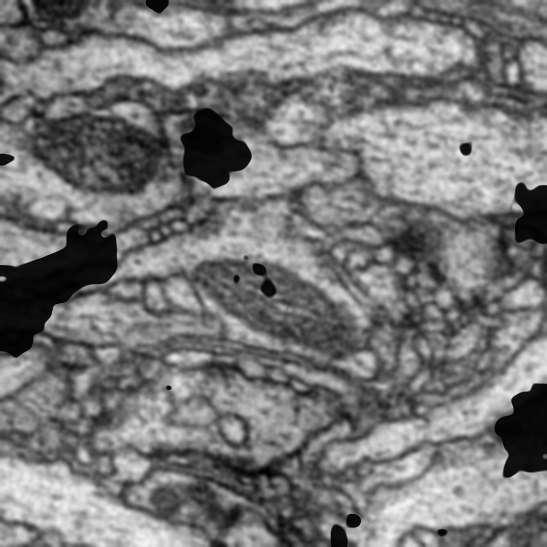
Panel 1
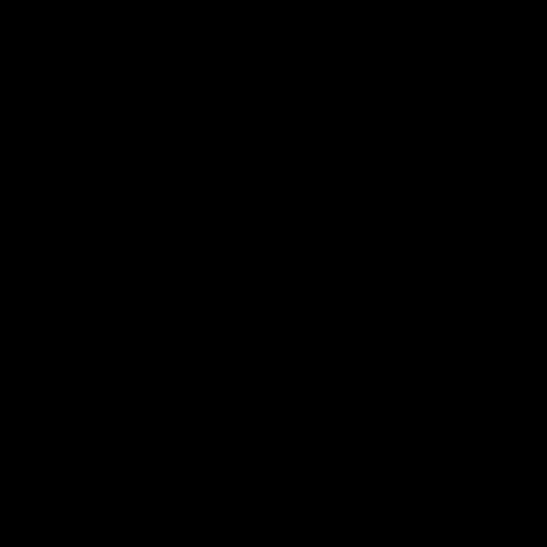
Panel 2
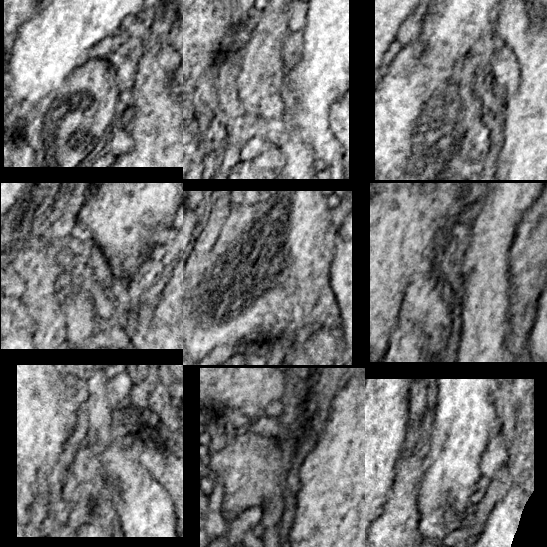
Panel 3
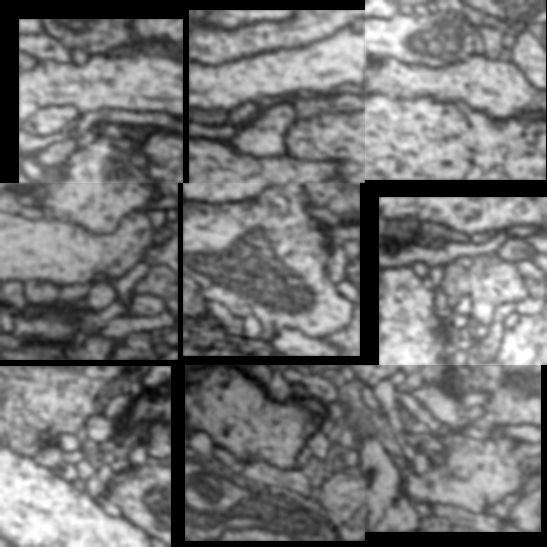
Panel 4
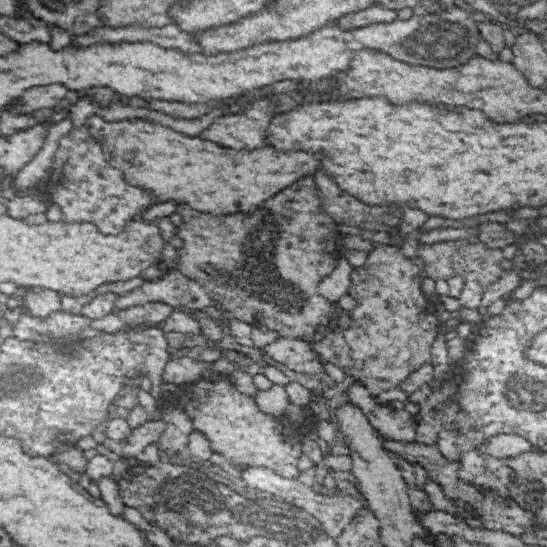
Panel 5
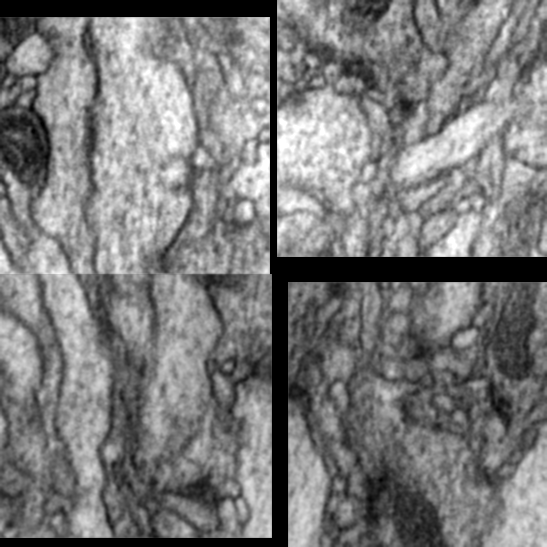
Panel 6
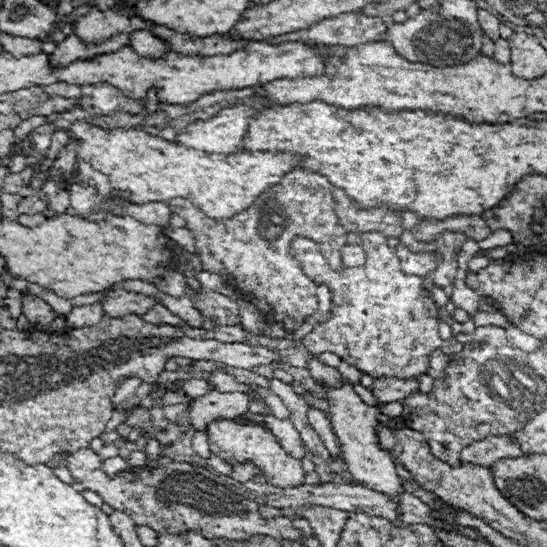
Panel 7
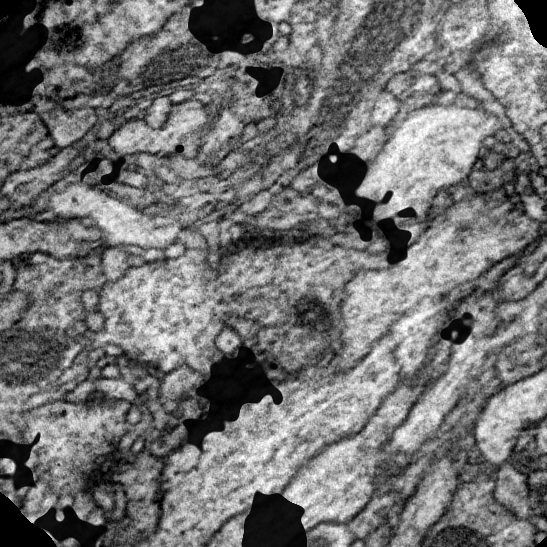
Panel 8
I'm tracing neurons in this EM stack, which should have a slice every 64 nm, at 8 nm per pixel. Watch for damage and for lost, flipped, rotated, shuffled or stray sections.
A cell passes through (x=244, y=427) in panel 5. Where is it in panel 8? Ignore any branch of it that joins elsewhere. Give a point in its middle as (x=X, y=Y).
(x=136, y=136)

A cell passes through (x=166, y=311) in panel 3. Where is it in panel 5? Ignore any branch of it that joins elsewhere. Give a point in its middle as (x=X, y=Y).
(x=295, y=354)

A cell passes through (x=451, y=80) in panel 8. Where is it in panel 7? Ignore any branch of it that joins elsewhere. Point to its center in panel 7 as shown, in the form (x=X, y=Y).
(x=14, y=298)

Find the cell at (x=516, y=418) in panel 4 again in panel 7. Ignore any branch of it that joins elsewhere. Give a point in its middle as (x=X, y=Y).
(x=490, y=390)

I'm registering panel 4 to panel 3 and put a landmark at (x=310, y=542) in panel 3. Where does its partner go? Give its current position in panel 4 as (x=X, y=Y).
(x=541, y=206)

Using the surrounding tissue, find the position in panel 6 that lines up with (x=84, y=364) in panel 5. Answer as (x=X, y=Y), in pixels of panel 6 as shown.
(x=396, y=461)

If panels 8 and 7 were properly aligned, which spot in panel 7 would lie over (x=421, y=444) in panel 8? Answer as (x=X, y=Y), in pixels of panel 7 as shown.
(x=283, y=48)

